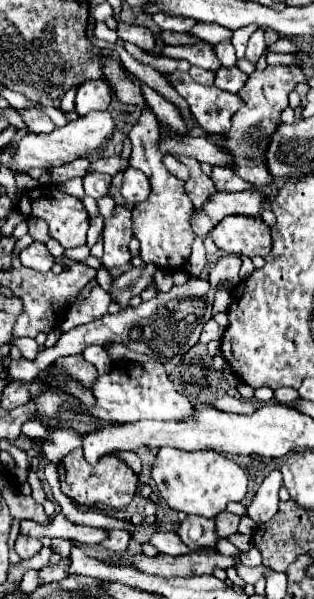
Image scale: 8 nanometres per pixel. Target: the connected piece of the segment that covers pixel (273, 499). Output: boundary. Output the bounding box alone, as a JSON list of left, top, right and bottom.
[246,470,282,526]

